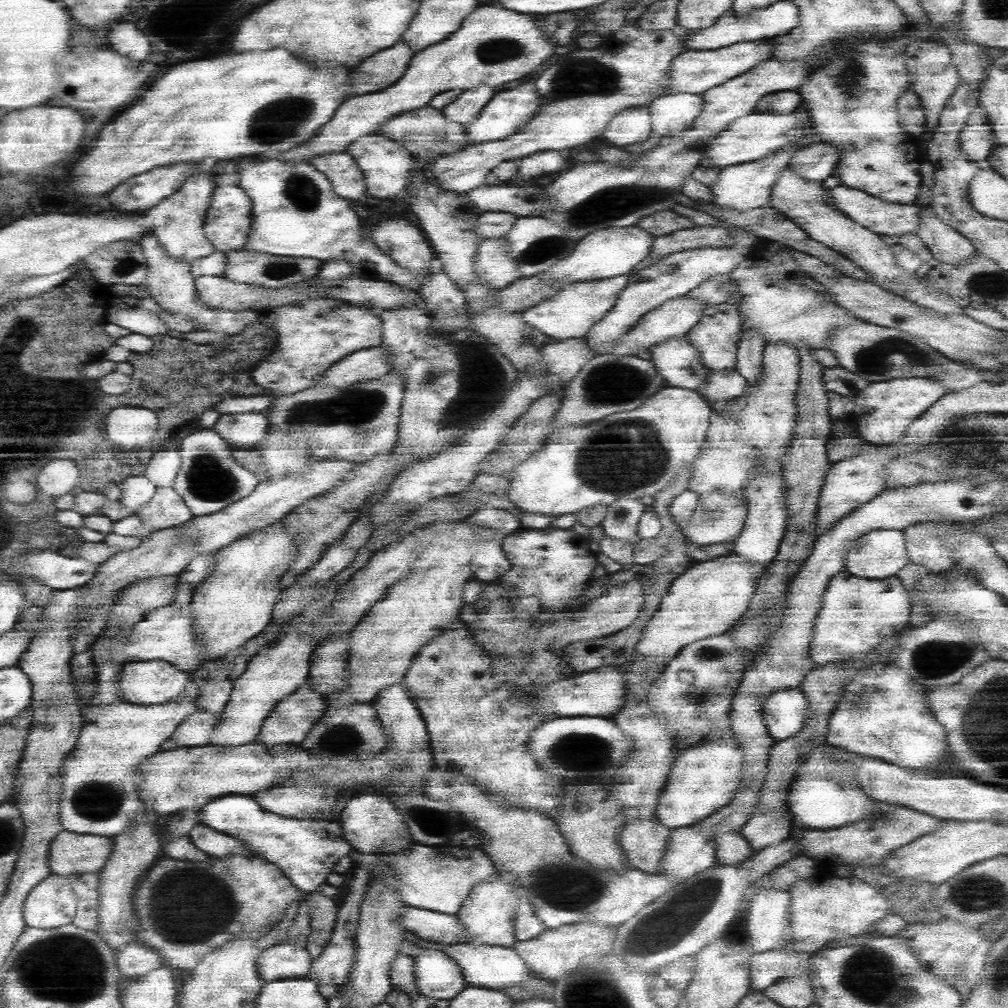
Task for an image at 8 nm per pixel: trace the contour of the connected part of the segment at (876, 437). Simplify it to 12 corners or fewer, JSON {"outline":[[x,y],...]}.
{"outline":[[940,380],[874,382],[856,394],[860,438],[900,440],[952,390]]}

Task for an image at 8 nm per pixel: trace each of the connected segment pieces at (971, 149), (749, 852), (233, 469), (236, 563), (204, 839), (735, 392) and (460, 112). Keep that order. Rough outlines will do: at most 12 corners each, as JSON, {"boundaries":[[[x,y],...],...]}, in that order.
{"boundaries":[[[988,114],[968,124],[960,146],[970,160],[986,162],[996,144]],[[742,832],[716,846],[716,864],[742,866],[756,850]],[[214,428],[178,450],[172,488],[196,518],[250,496],[262,480]],[[288,528],[216,554],[196,586],[192,634],[228,656],[272,620],[294,560]],[[208,826],[190,830],[190,840],[204,852],[246,856],[250,850],[234,836]],[[738,368],[716,370],[704,388],[706,396],[734,400],[750,382]],[[500,86],[464,90],[442,112],[458,124],[474,120]]]}

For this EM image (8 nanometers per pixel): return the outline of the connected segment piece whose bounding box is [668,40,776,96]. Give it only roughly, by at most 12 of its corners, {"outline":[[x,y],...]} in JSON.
{"outline":[[770,40],[678,50],[670,94],[698,94],[764,64]]}

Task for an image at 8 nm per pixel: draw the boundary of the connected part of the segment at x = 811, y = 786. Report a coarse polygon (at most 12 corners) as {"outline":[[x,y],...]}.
{"outline":[[820,778],[796,782],[796,828],[832,830],[880,808],[860,788]]}

